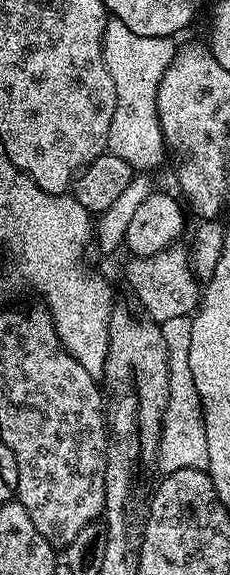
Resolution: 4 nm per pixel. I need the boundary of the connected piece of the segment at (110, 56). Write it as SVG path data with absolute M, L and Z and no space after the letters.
M107 19L102 53L112 74L112 83L116 85L116 114L112 114L111 137L122 136L126 148L138 148L137 167L142 170L154 167L162 156L164 141L159 128L156 94L160 90L160 78L172 62L176 51L175 41L169 36L141 36L132 34L124 22Z

